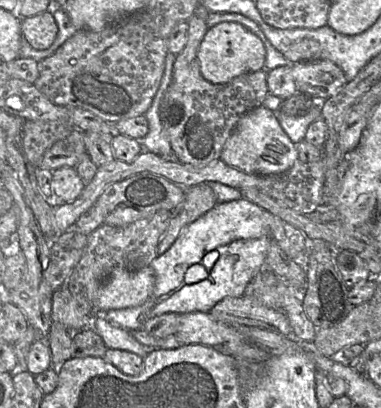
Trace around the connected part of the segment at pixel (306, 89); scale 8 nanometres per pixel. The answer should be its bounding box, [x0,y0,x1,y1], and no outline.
[291,60,348,99]

